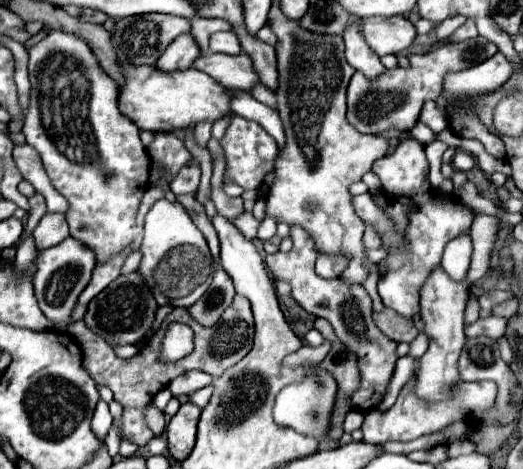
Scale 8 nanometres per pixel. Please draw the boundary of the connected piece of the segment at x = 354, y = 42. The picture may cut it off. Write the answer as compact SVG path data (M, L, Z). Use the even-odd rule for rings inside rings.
M359 18L353 20L351 24L347 24L347 30L343 32L343 40L345 40L347 62L351 62L351 66L355 66L355 70L367 74L367 78L375 78L375 76L383 74L385 66L381 64L379 56L365 42Z

